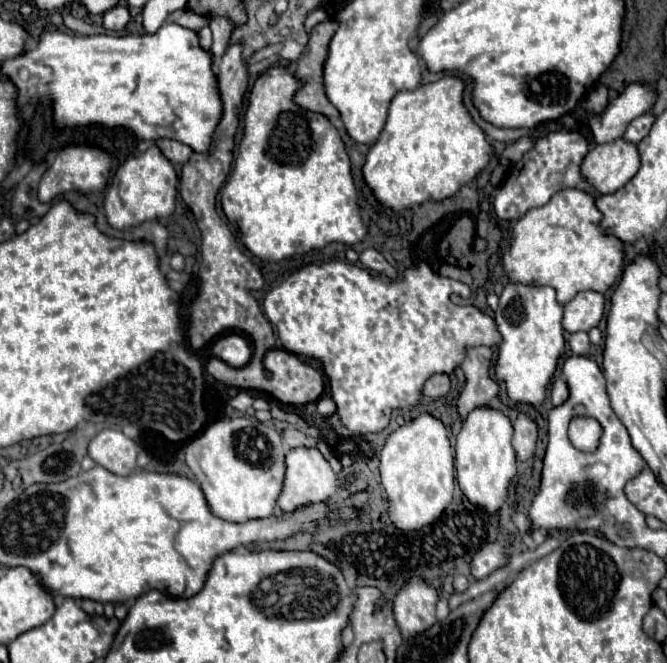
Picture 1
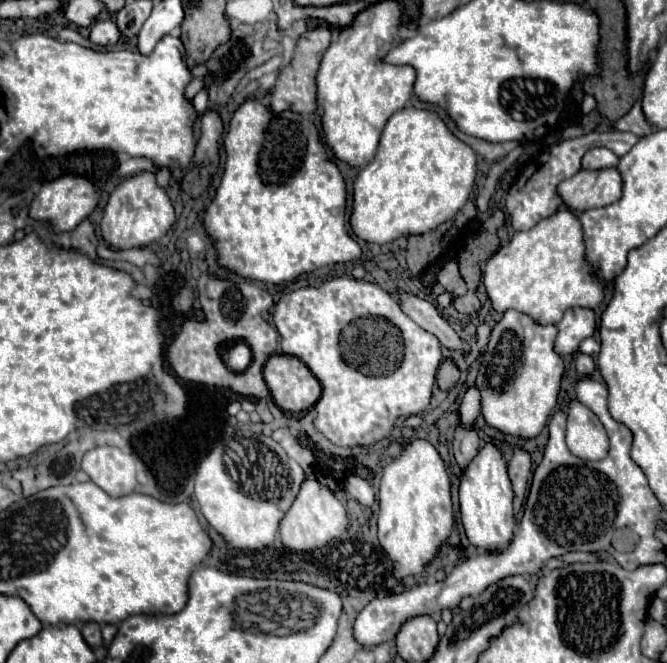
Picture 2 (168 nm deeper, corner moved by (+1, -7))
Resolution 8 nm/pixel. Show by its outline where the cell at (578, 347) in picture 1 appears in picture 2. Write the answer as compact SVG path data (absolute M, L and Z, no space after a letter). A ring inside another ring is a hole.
M579 352L579 354L575 356L575 366L577 366L577 372L579 372L581 376L591 376L591 372L595 370L593 358L591 358L589 354L583 354L583 352Z

